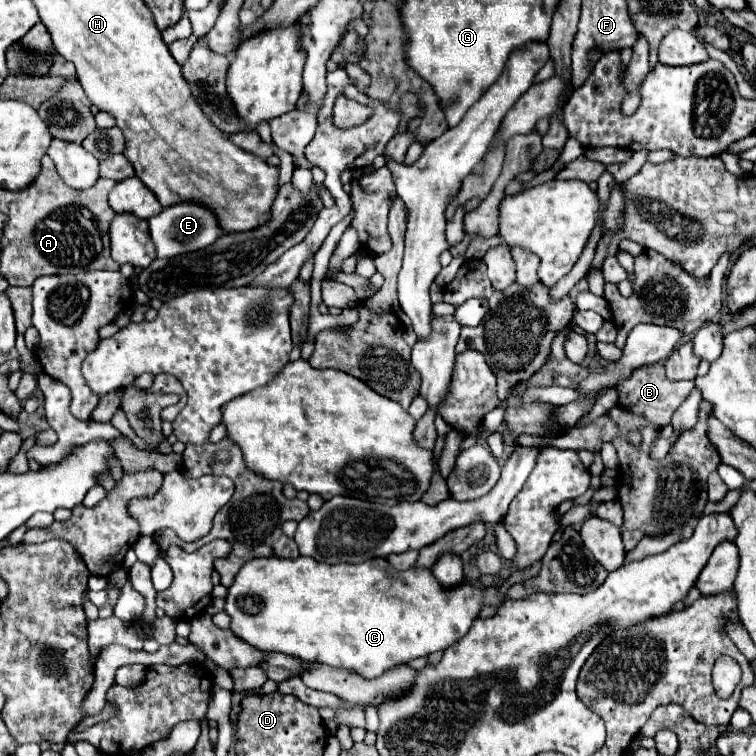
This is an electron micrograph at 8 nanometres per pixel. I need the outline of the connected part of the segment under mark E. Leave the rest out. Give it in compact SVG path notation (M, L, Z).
M201 202L173 204L161 210L157 216L151 216L147 222L149 222L151 240L157 250L157 258L173 258L179 254L189 254L207 248L209 244L215 244L215 240L225 234L225 230L219 226L215 212L211 208L205 208Z

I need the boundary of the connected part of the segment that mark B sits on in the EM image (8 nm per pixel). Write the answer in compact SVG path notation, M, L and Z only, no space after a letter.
M653 364L653 366L641 366L637 370L633 370L633 374L625 380L621 380L621 384L617 384L617 392L619 392L619 400L617 406L647 418L657 430L661 430L663 426L667 426L671 422L671 414L681 406L681 402L687 398L687 394L691 392L695 384L693 382L671 382L665 376L665 366L663 364Z

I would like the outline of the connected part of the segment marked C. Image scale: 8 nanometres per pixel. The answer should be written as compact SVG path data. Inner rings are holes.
M299 556L295 560L253 558L245 562L229 588L225 610L231 616L231 632L257 650L283 652L307 662L349 668L359 676L377 678L393 666L443 652L467 634L483 606L501 608L503 600L505 596L495 584L477 588L463 580L451 590L441 586L429 568L395 570L385 558L367 560L365 564L323 564Z

